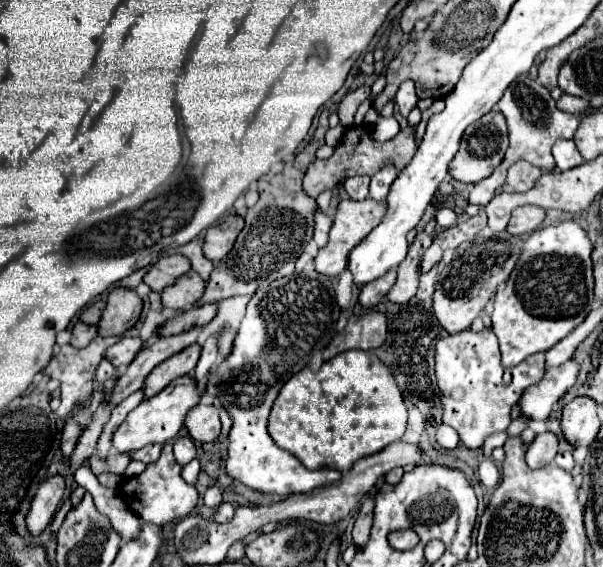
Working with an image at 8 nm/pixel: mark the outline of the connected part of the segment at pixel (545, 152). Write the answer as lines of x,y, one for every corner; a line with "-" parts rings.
520,75
502,95
502,99
498,101
498,109
504,113
506,121
508,121
508,137
510,137
510,147
504,155
504,161
498,165
498,169
478,181
472,191
470,191
470,199
468,203
474,205
486,205
494,195
496,189
504,185
506,181
506,171
512,163
524,159
532,165
540,165
542,169
554,169
554,159
552,159
552,145
556,143
558,137
574,137
574,131
578,129
580,119
572,113
564,113
556,107
556,101
550,97
550,91
540,85
538,81
530,79
528,75

